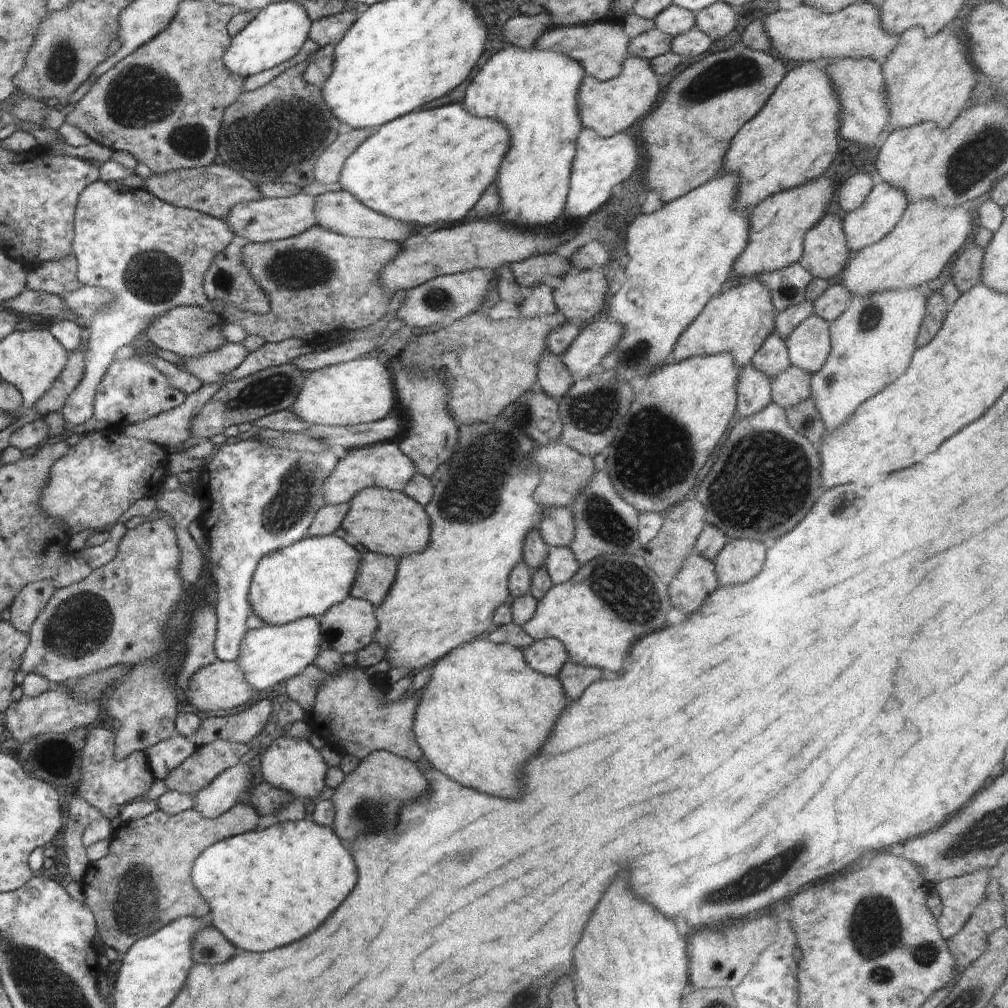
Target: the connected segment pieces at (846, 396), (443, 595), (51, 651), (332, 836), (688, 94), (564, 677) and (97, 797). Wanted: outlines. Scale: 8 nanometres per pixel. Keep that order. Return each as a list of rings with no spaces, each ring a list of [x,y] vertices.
[[[914,286],[899,291],[873,293],[867,297],[852,296],[847,309],[830,323],[832,339],[830,354],[825,363],[811,376],[811,397],[828,433],[835,431],[835,428],[842,423],[846,423],[860,404],[882,392],[886,386],[906,372],[916,350],[916,337],[925,315],[928,293],[926,286]]]
[[[520,404],[520,424],[522,424],[522,430],[514,422],[514,416],[516,416],[514,412],[516,412],[516,408],[515,410],[513,409],[513,414],[506,419],[498,416],[490,421],[482,421],[482,424],[460,425],[460,428],[458,428],[457,447],[451,456],[450,462],[446,463],[447,471],[444,474],[439,474],[433,486],[431,499],[424,506],[424,510],[431,522],[431,535],[428,546],[422,552],[403,556],[402,559],[381,555],[372,551],[366,551],[361,554],[359,569],[357,570],[354,582],[352,582],[349,594],[354,598],[367,600],[375,606],[375,617],[378,621],[378,626],[373,640],[385,648],[385,658],[389,666],[391,668],[406,666],[408,670],[411,670],[409,676],[413,676],[423,668],[434,665],[437,660],[446,656],[453,648],[468,642],[471,638],[486,636],[492,630],[492,614],[508,598],[510,571],[515,567],[515,564],[523,560],[522,547],[524,537],[528,534],[528,531],[531,531],[531,528],[539,526],[541,523],[544,507],[539,505],[533,496],[533,492],[539,483],[539,472],[531,465],[527,469],[523,468],[525,460],[529,460],[529,454],[535,450],[536,444],[526,434],[527,412],[524,404]]]
[[[158,518],[152,521],[143,521],[138,526],[132,529],[124,529],[121,537],[117,537],[118,548],[115,557],[107,562],[105,565],[92,569],[91,573],[80,582],[70,583],[70,586],[60,587],[55,590],[51,596],[51,600],[47,603],[47,606],[43,608],[42,614],[35,620],[35,624],[28,632],[31,636],[31,646],[28,647],[26,654],[23,658],[23,667],[21,671],[28,673],[38,673],[43,677],[46,677],[49,681],[52,681],[54,685],[59,685],[64,682],[73,682],[75,679],[83,679],[85,676],[96,673],[97,671],[103,671],[108,667],[114,667],[115,665],[123,665],[126,668],[132,668],[138,665],[140,662],[146,662],[156,657],[162,656],[162,650],[164,650],[164,624],[166,620],[172,616],[172,610],[174,606],[186,598],[184,594],[184,585],[186,581],[183,580],[182,574],[180,574],[180,564],[182,564],[182,548],[178,546],[178,536],[174,530],[174,524],[167,523],[164,518]]]
[[[311,818],[279,821],[264,830],[248,831],[214,843],[196,864],[196,888],[210,905],[210,924],[238,950],[266,952],[296,942],[318,928],[356,884],[356,866],[348,850],[330,827],[321,827]]]
[[[740,42],[738,47],[708,54],[706,58],[686,66],[670,82],[663,84],[656,106],[642,118],[637,132],[640,136],[638,142],[646,152],[644,156],[648,157],[644,182],[648,191],[657,191],[662,204],[669,203],[718,176],[734,134],[762,110],[787,71],[786,64],[780,57],[749,49]]]
[[[572,660],[564,663],[558,674],[558,680],[563,684],[569,702],[580,698],[580,695],[590,684],[600,680],[602,670],[596,667],[582,666]]]
[[[102,726],[93,728],[85,738],[79,771],[80,780],[74,788],[74,794],[91,804],[108,819],[118,816],[122,804],[142,798],[154,782],[144,751],[133,752],[128,758],[120,760],[115,752],[115,733]]]

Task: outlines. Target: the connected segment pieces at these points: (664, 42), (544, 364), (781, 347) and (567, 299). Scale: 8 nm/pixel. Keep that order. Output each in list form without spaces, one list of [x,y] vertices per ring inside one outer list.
[[[650,29],[629,40],[628,57],[640,57],[649,61],[671,50],[672,37],[658,29]]]
[[[544,351],[537,364],[536,386],[552,398],[561,397],[574,382],[562,359],[553,352]]]
[[[775,330],[772,331],[752,357],[750,364],[771,378],[779,375],[791,364],[785,340]]]
[[[600,268],[579,270],[574,275],[564,273],[561,279],[560,286],[553,289],[553,299],[568,321],[584,322],[604,309],[608,284]]]

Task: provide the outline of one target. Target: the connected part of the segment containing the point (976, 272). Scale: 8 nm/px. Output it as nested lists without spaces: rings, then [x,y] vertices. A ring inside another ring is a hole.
[[[968,246],[952,264],[951,272],[954,284],[961,293],[965,293],[981,280],[981,264],[985,249],[981,246]]]

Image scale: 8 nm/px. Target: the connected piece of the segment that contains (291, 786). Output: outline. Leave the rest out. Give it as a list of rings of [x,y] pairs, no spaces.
[[[284,731],[262,751],[260,772],[264,780],[302,800],[314,799],[323,791],[327,768],[320,751],[307,738],[287,737]]]

